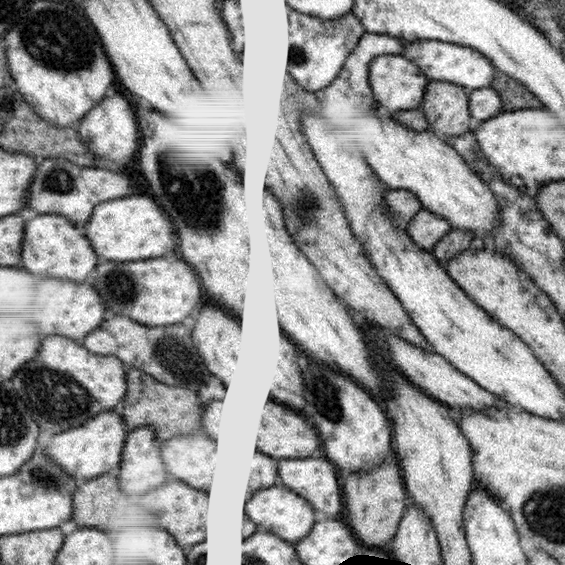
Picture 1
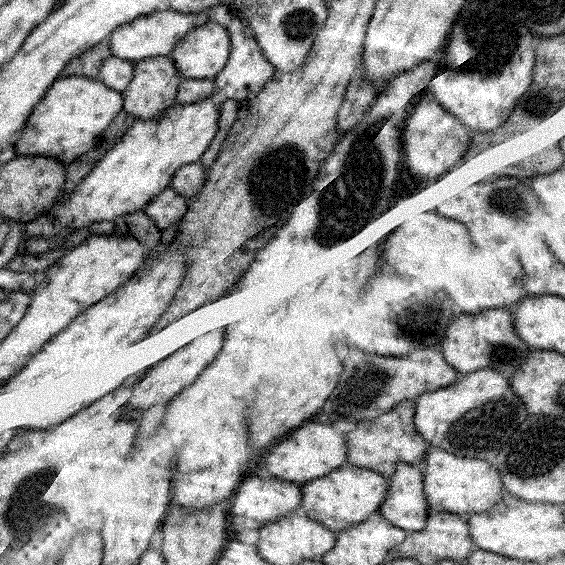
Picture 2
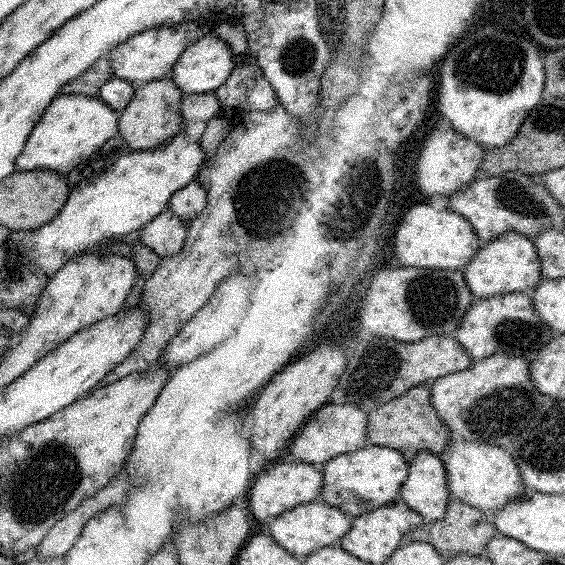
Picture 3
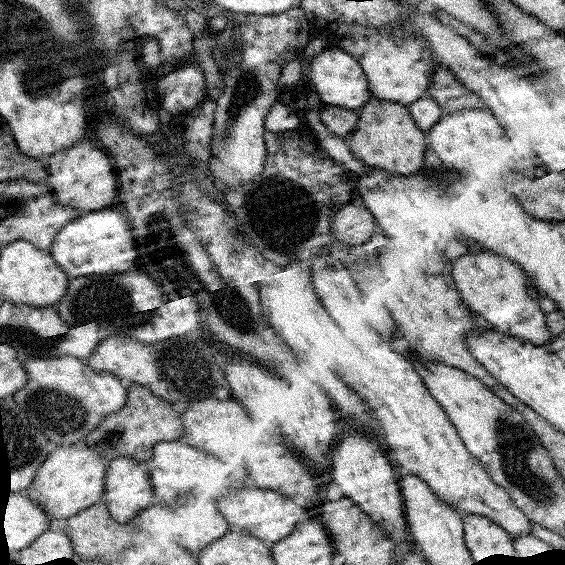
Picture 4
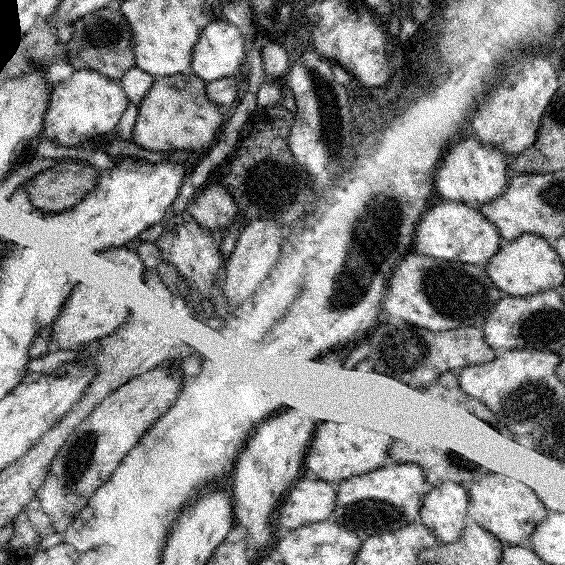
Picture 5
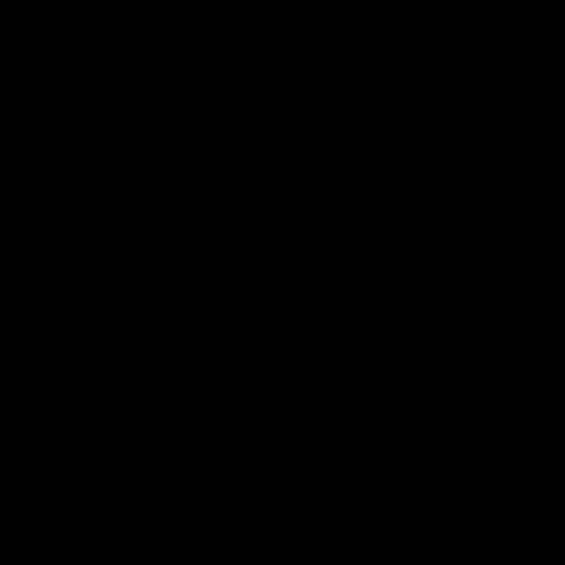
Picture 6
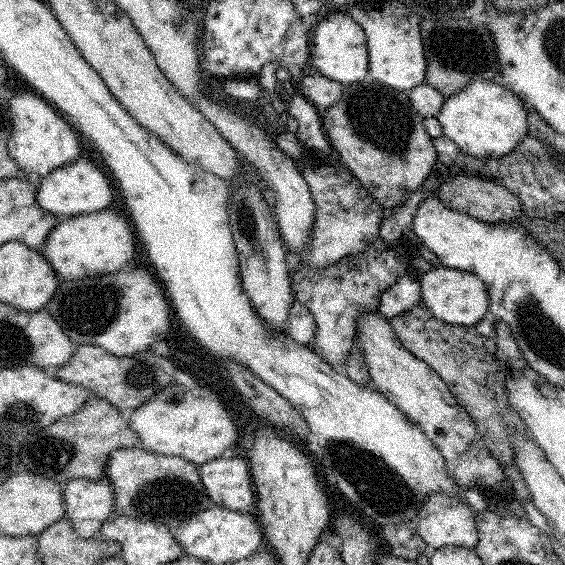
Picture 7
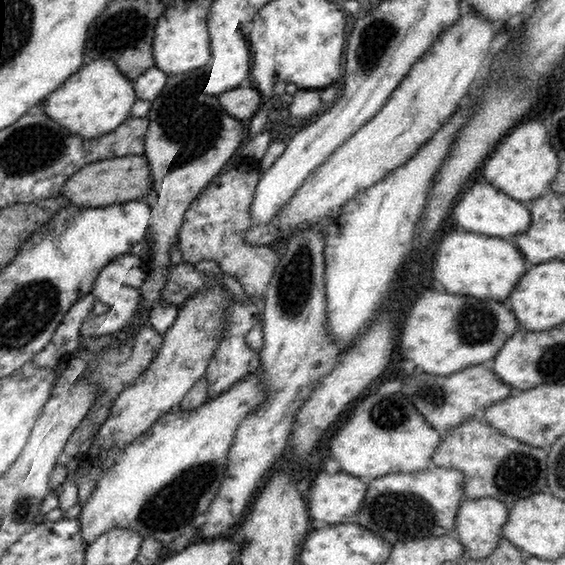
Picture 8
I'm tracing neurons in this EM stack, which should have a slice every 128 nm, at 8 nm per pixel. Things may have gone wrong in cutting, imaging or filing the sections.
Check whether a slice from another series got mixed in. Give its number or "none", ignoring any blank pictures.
none

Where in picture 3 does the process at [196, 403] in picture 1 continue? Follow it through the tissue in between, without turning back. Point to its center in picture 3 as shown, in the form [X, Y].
[408, 424]

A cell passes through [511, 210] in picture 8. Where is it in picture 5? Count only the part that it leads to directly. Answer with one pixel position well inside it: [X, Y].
[470, 173]

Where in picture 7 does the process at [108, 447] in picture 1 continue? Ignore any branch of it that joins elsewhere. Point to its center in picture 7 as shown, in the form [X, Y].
[27, 506]

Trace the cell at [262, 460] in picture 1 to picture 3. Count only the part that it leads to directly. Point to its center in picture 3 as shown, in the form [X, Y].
[358, 481]

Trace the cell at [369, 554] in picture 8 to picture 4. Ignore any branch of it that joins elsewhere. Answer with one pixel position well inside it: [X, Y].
[270, 516]

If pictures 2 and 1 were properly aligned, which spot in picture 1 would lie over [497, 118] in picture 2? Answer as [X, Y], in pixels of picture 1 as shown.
[41, 119]

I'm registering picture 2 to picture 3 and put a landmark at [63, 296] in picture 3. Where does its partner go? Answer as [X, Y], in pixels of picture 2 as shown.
[73, 281]

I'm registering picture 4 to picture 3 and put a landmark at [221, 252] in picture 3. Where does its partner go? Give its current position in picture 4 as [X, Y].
[355, 262]

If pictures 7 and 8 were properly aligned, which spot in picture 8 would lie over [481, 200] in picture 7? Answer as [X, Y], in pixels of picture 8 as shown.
[91, 185]

